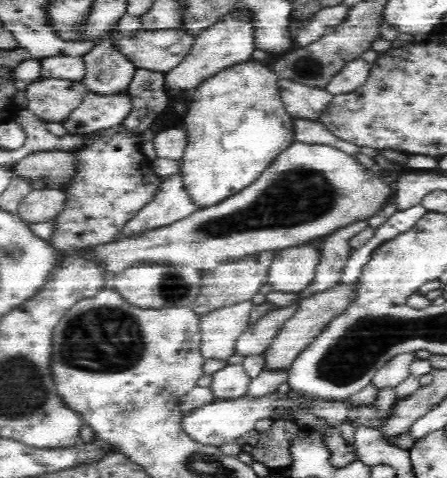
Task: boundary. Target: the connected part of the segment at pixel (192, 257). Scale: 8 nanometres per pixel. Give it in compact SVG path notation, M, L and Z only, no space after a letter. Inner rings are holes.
M294 141L288 147L284 148L282 153L278 154L276 159L272 160L272 163L260 173L258 179L255 179L248 187L238 191L235 195L232 195L230 198L224 199L224 201L217 204L217 206L206 207L205 209L198 209L194 213L191 213L188 217L180 219L180 221L175 221L170 225L159 227L156 229L151 229L145 232L140 232L139 234L134 234L133 236L124 236L122 235L117 241L110 242L106 245L100 245L98 247L92 247L88 252L94 252L94 256L102 262L102 266L106 268L106 275L109 277L118 274L119 272L124 271L132 265L137 263L172 263L178 264L180 266L190 266L197 268L200 271L209 271L218 267L221 263L233 262L234 260L239 260L245 258L246 256L254 256L256 254L262 254L264 252L278 252L286 247L296 246L299 244L304 244L305 241L322 239L322 237L332 234L343 225L348 225L353 221L359 219L368 219L373 217L374 214L378 214L389 205L390 202L393 202L396 198L396 188L394 184L388 184L385 182L386 176L381 176L377 178L372 173L372 170L364 168L358 162L356 157L352 157L347 153L344 153L341 148L332 147L330 144L326 145L323 143L319 144L308 144Z

